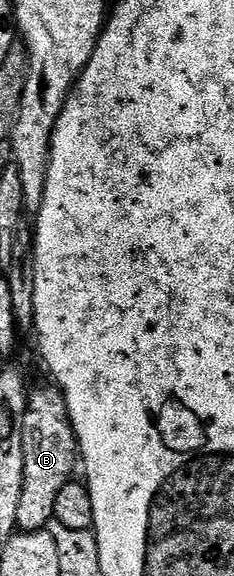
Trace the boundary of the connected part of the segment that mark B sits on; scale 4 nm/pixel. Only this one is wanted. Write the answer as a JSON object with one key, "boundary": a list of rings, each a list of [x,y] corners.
{"boundary":[[[55,383],[41,385],[29,394],[29,401],[24,405],[26,413],[22,421],[22,443],[23,443],[23,487],[19,500],[19,509],[16,512],[17,529],[22,533],[39,533],[48,530],[50,521],[55,515],[55,503],[59,491],[67,487],[67,483],[74,480],[73,468],[78,468],[79,453],[77,436],[73,433],[73,424],[69,421],[69,408],[65,402],[61,388]]]}

